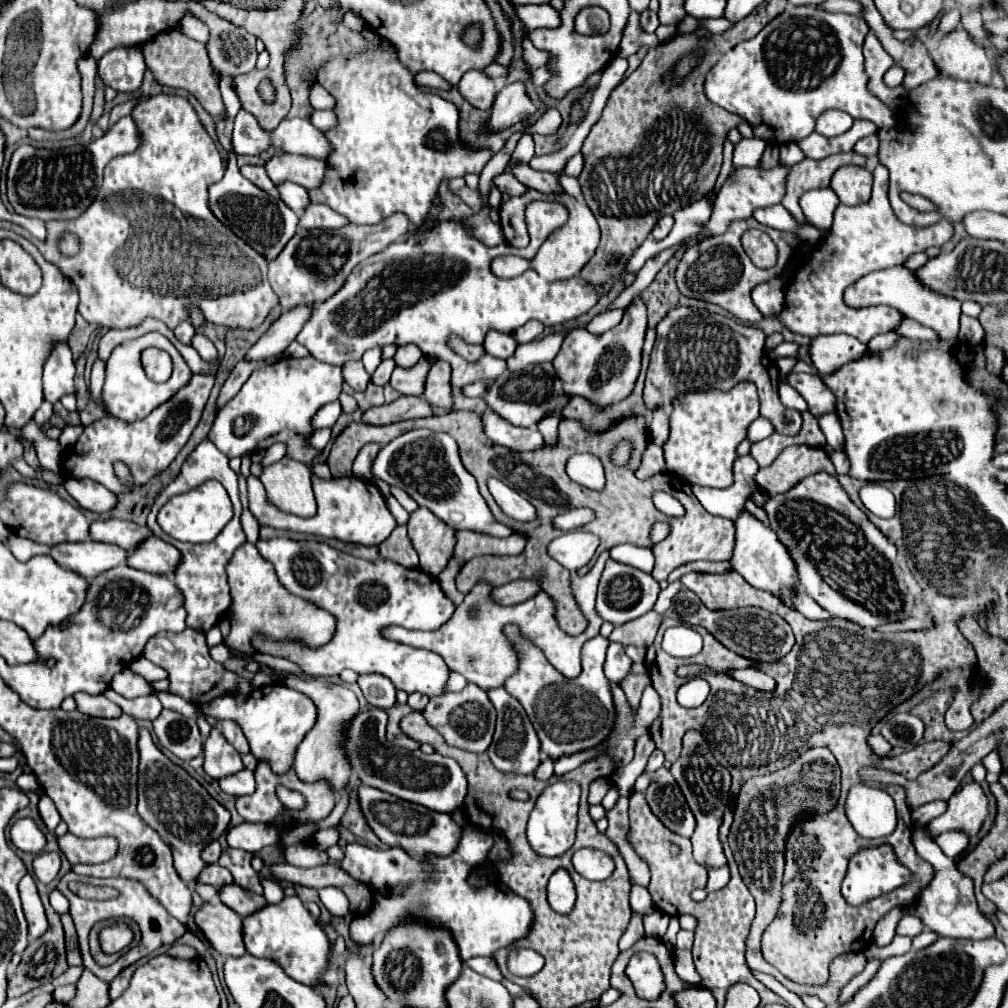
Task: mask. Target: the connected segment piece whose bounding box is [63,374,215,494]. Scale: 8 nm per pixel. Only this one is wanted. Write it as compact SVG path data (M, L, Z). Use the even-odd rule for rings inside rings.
M193 374L191 382L187 382L173 398L169 398L169 402L163 402L161 406L157 406L143 420L125 422L117 416L105 414L103 418L91 422L89 426L85 426L77 444L73 448L67 448L63 456L65 476L91 478L115 494L127 492L127 488L113 474L113 462L123 460L125 464L131 466L135 484L137 486L147 484L149 478L165 470L175 460L179 450L187 444L191 432L201 420L201 414L213 384L215 384L215 374Z

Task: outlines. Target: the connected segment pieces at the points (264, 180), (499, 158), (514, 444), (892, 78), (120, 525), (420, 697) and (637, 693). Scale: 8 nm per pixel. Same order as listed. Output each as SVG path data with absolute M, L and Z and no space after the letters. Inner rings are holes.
M244 165L240 168L240 173L255 184L257 188L261 188L261 190L265 192L270 192L271 188L273 188L273 182L271 182L271 179L267 176L263 166Z
M524 131L515 132L507 142L505 142L505 146L497 152L497 154L493 154L493 158L485 164L485 170L481 172L481 180L479 180L479 190L481 192L485 192L485 202L483 202L483 206L487 204L487 194L489 194L489 190L491 190L491 180L493 180L493 176L497 176L499 172L503 172L505 168L507 168L507 164L509 164L509 160L511 160L511 154L513 154L513 150L515 150L515 146L517 146L517 142L519 142L519 138L524 134Z
M491 410L483 412L483 424L485 424L485 434L489 440L509 446L511 450L517 452L527 452L527 450L537 450L543 444L543 436L535 428L517 428L509 422L505 422L501 416L493 414Z
M893 66L893 68L885 74L885 82L887 82L889 86L899 86L899 84L903 82L903 78L905 78L905 70L901 70L899 66Z
M107 518L107 520L95 520L89 528L89 538L97 542L107 542L107 544L117 544L125 552L135 550L135 546L145 540L151 532L147 526L139 526L129 520L119 520L119 518Z
M415 692L409 694L407 704L415 711L421 712L428 704L429 700L430 698L427 695Z
M643 674L643 676L629 676L625 680L625 684L621 684L621 688L623 688L623 692L625 692L625 696L627 696L627 700L629 700L629 704L631 704L633 710L637 708L637 702L641 700L641 692L643 692L643 688L649 682L651 682L649 676Z

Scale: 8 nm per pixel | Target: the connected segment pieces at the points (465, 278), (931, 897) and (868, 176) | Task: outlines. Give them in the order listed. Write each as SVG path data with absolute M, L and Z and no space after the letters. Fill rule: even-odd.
M533 200L525 208L525 220L530 236L527 248L513 248L507 244L489 248L489 246L481 244L479 240L469 238L465 234L463 226L455 224L455 222L439 222L431 230L411 236L411 240L407 240L407 242L391 244L389 246L391 250L381 252L381 258L377 258L377 262L367 260L367 262L359 264L349 274L349 278L345 280L341 290L333 298L321 302L313 310L309 322L297 334L297 342L303 344L317 360L327 362L327 364L337 364L337 366L349 362L351 358L361 360L365 350L371 350L371 348L383 348L387 344L395 344L395 346L415 344L425 356L435 356L437 360L445 360L451 364L451 386L455 386L455 388L463 388L475 380L499 378L507 370L505 360L493 358L491 354L483 354L477 362L473 362L473 366L469 366L469 362L465 362L461 356L457 358L455 352L451 352L447 348L447 344L445 344L447 336L459 334L467 344L483 346L485 334L489 330L501 330L503 334L513 334L517 328L521 328L529 320L539 320L545 326L563 324L563 322L569 322L569 320L585 314L587 310L591 310L603 296L601 290L597 290L597 286L589 286L589 282L581 282L581 276L573 276L571 280L561 280L561 282L545 282L545 280L541 280L541 276L535 270L527 270L517 278L509 278L509 280L497 278L489 268L491 260L501 254L517 254L517 256L531 260L537 254L539 246L545 242L545 238L555 228L559 228L567 222L567 208L561 206L561 202Z
M917 828L913 832L913 844L915 844L917 854L933 866L935 876L929 882L929 886L921 890L919 898L907 906L907 912L911 914L911 910L915 910L915 916L921 918L929 930L933 930L941 936L973 938L973 940L995 936L993 924L981 914L981 910L977 906L977 900L973 894L973 880L957 870L955 862L941 852L941 848L935 844L933 838L929 838L925 828Z
M841 166L831 180L831 188L839 196L841 204L857 206L871 198L873 174L861 166Z

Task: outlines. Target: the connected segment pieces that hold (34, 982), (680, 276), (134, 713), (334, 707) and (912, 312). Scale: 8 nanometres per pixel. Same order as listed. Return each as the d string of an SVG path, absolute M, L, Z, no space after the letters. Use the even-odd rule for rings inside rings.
M35 879L37 890L45 906L45 914L47 914L47 920L49 920L49 930L37 938L35 942L29 944L29 948L25 948L25 954L23 954L23 960L21 964L17 966L15 970L15 976L9 978L9 986L7 986L7 998L17 998L17 996L23 996L27 992L31 992L33 988L45 984L45 982L51 982L53 978L61 976L65 970L67 970L67 956L65 956L65 942L63 942L63 930L61 930L61 920L59 920L59 914L53 912L51 904L49 904L49 892L53 890L53 884L43 884L39 880Z
M753 218L733 222L723 236L713 236L709 240L701 240L695 246L685 250L685 254L679 262L677 274L675 274L679 292L683 296L689 296L689 298L719 304L721 308L725 308L727 312L731 312L735 318L739 318L743 322L759 322L763 316L759 314L759 310L755 308L755 304L751 300L751 290L755 286L763 284L763 282L769 282L777 276L781 276L799 244L801 244L801 238L797 238L795 234L773 230L773 228L767 228L767 226L759 226L759 222L753 220ZM751 228L759 228L759 230L767 232L773 238L773 242L779 248L777 266L773 266L769 270L761 270L761 268L753 266L753 262L749 260L749 256L745 254L745 250L741 246L741 236Z
M105 690L105 698L115 702L117 706L121 706L121 710L125 714L129 714L137 720L153 721L163 710L157 696L141 696L141 698L135 698L135 700L127 700L123 696L117 696L113 690Z
M285 678L283 680L289 688L303 692L305 696L309 696L315 706L317 706L317 724L313 726L313 730L303 738L301 746L297 748L295 754L295 762L293 762L293 770L297 774L297 778L301 778L303 782L317 782L321 778L325 778L325 782L329 782L329 786L333 786L333 792L337 794L337 800L341 798L343 790L347 788L353 772L349 772L349 764L345 762L347 758L343 756L341 748L337 748L337 740L341 740L341 732L343 732L343 724L349 722L357 712L359 712L359 702L357 696L337 684L331 684L327 680L299 680L299 678Z
M895 266L889 270L875 270L873 274L867 274L865 278L859 278L849 290L845 290L845 304L847 306L875 306L875 304L887 304L901 314L917 320L919 324L935 330L941 340L957 338L959 334L959 316L961 316L961 302L955 298L947 298L941 294L935 294L921 286L911 270L905 266Z

